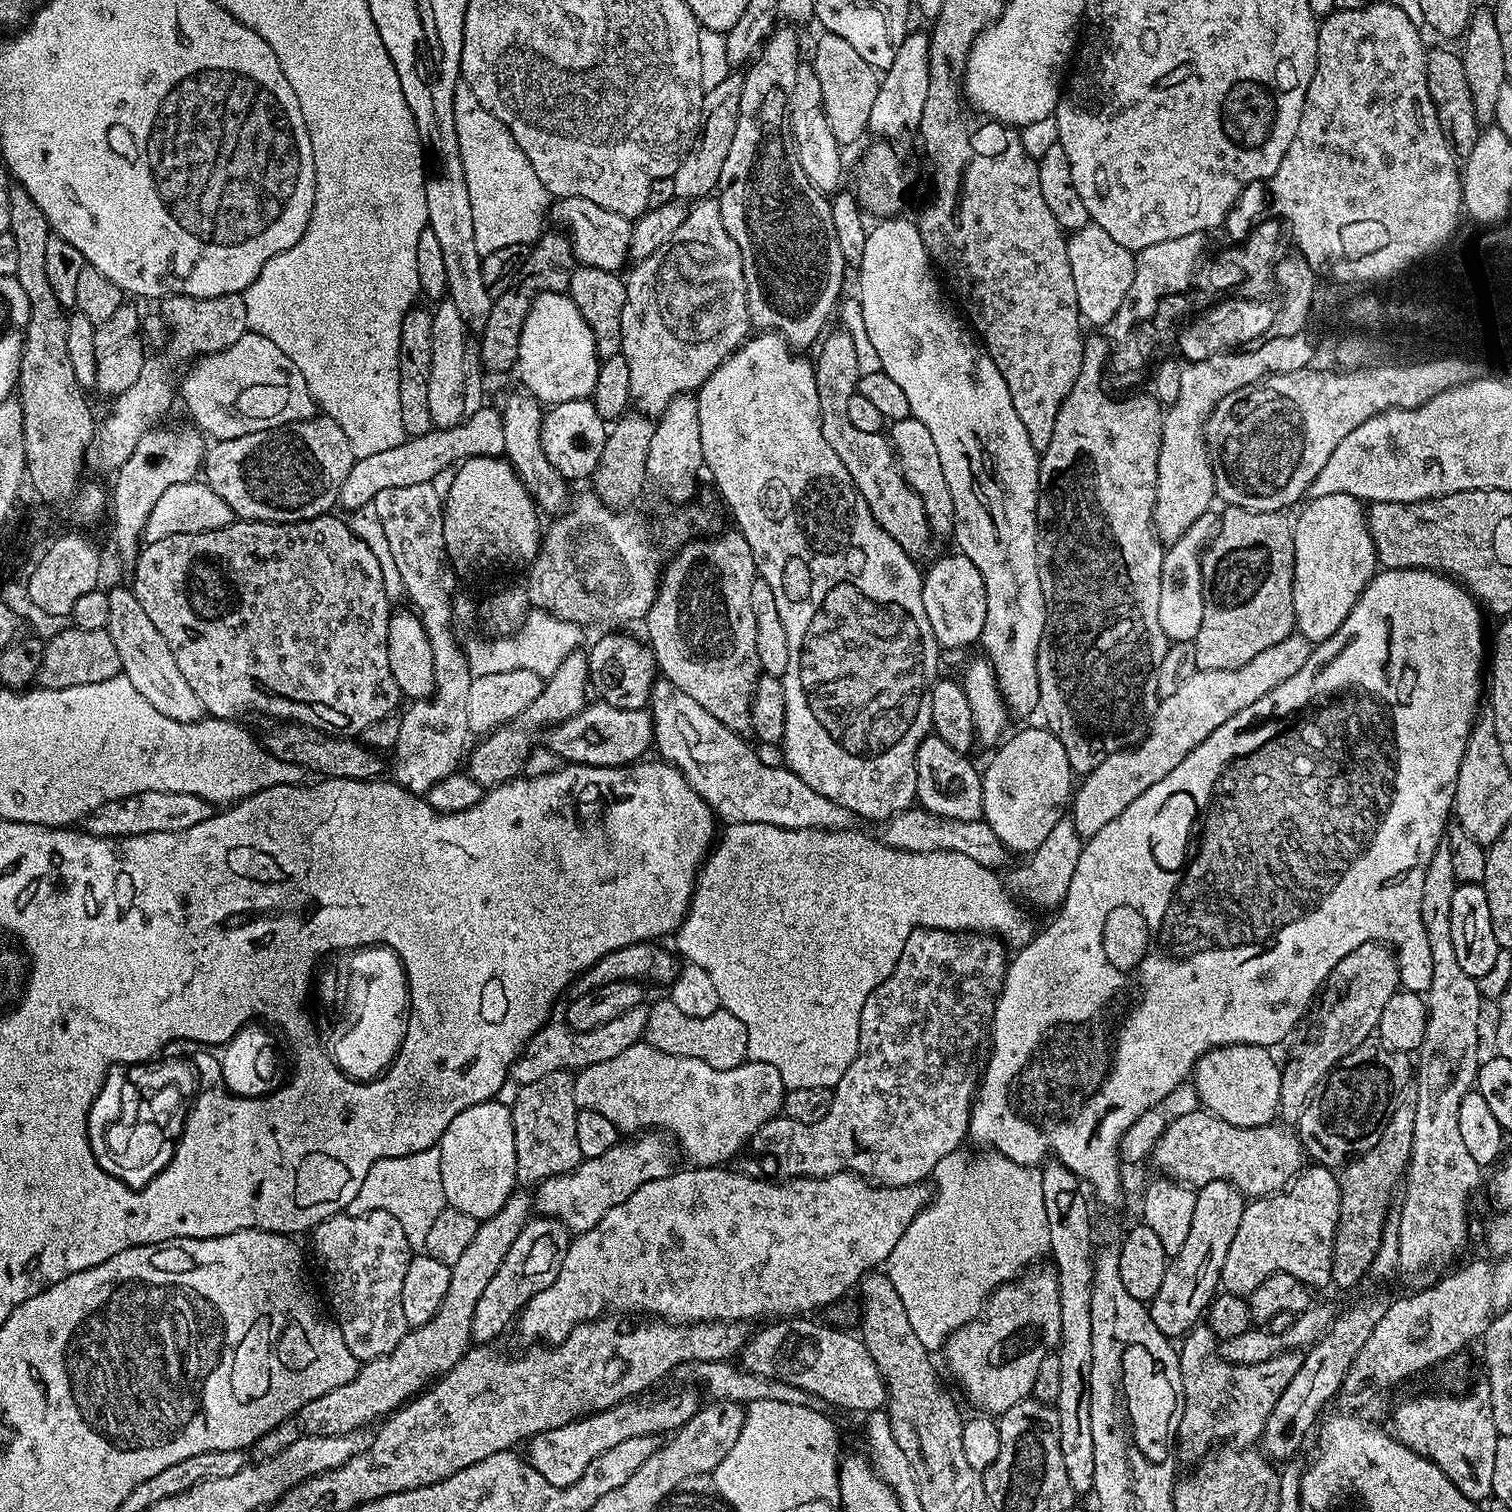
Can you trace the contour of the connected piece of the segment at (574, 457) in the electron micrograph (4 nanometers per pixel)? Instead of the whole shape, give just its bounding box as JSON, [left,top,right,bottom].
[541,399,609,482]

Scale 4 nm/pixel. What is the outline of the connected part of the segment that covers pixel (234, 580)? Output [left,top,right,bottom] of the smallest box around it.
[130,514,402,738]

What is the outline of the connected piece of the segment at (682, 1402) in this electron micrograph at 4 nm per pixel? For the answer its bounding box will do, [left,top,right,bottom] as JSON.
[526,1392,702,1486]

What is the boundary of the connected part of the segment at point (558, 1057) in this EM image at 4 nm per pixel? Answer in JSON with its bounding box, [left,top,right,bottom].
[511,1006,648,1084]

